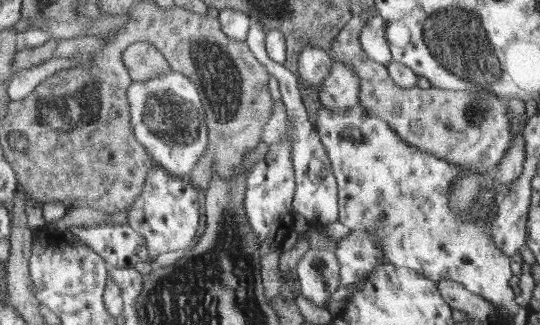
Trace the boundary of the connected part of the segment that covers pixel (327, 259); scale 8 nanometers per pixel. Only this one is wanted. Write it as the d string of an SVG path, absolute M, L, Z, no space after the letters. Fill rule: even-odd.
M309 249L296 264L292 276L302 285L304 296L317 306L327 308L330 294L338 290L342 279L337 251Z

